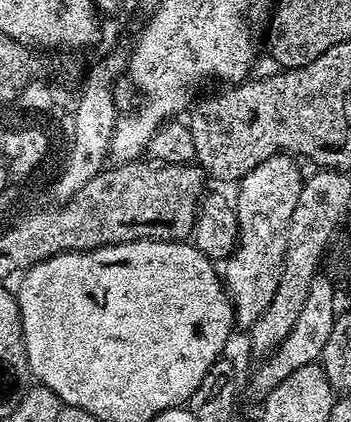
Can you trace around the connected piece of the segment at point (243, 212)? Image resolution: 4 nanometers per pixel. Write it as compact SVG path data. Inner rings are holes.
M281 151L264 159L248 175L242 178L238 189L238 246L225 262L224 284L234 304L235 324L243 329L254 325L280 287L280 275L284 271L288 227L292 211L296 211L296 199L300 199L304 172L293 156Z

